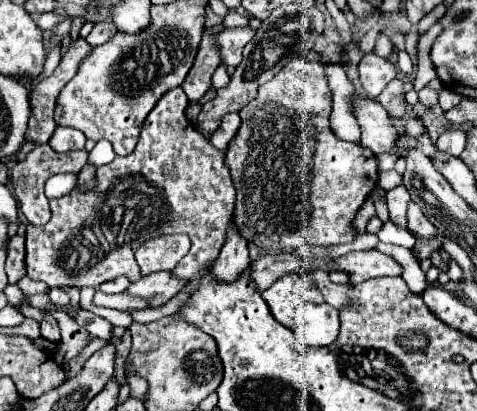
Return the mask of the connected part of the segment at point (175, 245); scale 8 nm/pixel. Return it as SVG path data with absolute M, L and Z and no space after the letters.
M166 234L148 240L138 250L140 274L148 276L158 270L174 270L176 262L190 250L190 238L186 234Z

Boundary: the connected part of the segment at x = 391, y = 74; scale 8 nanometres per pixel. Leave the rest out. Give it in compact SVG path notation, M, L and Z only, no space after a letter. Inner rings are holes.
M374 52L364 54L364 58L360 60L360 82L364 92L370 98L378 98L380 92L386 88L386 84L396 78L396 68L392 62L378 58Z

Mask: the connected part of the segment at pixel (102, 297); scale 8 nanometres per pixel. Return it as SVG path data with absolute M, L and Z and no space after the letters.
M96 290L92 304L104 306L104 308L114 308L114 310L124 310L124 312L134 312L134 310L146 308L146 302L142 302L142 298L134 298L130 292L104 294L104 292Z

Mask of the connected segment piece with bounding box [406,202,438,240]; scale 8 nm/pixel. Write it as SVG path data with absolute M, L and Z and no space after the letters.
M414 202L408 204L408 214L406 214L406 218L408 218L406 228L408 228L410 234L414 234L416 238L426 238L426 240L430 240L430 238L434 238L434 236L438 234L438 230L424 218L422 210L420 210Z

